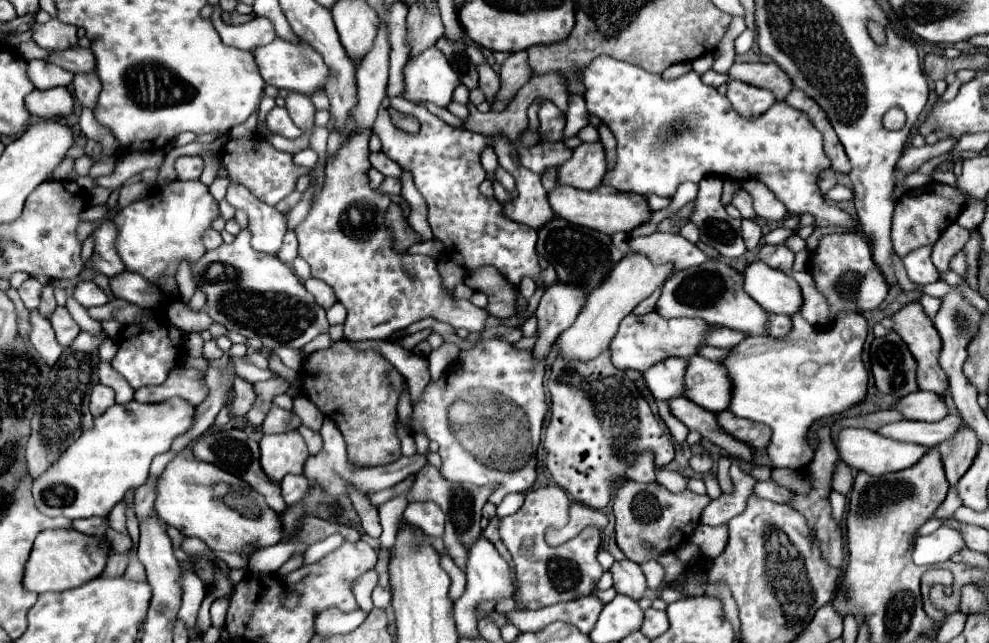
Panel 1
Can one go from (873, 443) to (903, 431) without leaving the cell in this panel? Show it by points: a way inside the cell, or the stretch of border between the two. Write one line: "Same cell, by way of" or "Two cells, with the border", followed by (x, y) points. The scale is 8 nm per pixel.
Two cells, with the border (875, 431), (877, 434), (880, 434), (885, 438), (891, 438), (891, 440), (896, 440), (897, 442), (918, 444), (919, 446), (928, 447)

